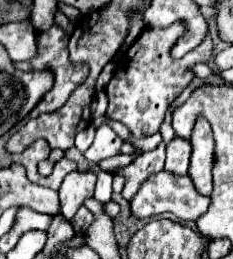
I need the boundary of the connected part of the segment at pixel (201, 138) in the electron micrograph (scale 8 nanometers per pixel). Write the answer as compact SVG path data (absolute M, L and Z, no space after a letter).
M197 117L189 141L193 145L189 177L193 179L193 185L201 195L209 195L209 191L213 189L211 169L213 169L213 147L215 147L215 143L213 143L211 127L209 127L205 117Z

